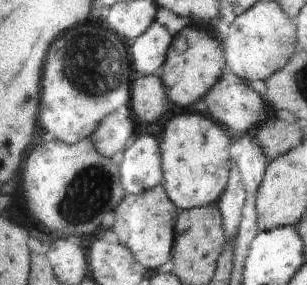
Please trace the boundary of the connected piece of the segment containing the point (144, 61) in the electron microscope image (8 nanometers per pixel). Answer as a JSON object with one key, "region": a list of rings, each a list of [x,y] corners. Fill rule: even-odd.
{"region":[[[161,22],[155,24],[133,42],[133,60],[139,74],[161,75],[168,62],[169,51],[175,42],[169,30]]]}

